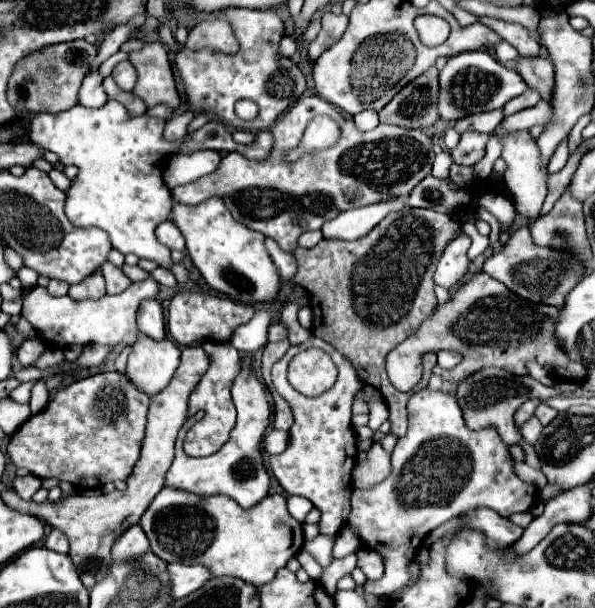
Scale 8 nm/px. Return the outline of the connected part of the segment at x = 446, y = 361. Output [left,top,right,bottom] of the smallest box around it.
[436,351,462,369]

